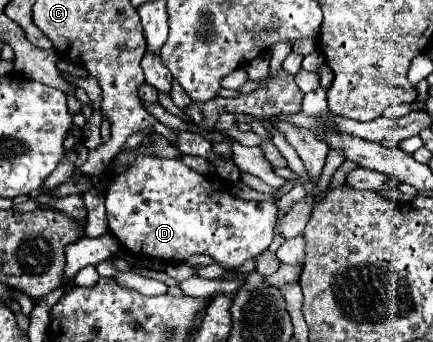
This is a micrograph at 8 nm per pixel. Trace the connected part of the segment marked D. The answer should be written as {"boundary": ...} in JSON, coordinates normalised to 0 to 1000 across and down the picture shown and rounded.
{"boundary":[[[319,456],[314,480],[305,480],[286,509],[254,520],[254,544],[240,573],[254,678],[314,749],[356,749],[393,772],[413,772],[443,743],[480,743],[513,784],[545,789],[564,772],[564,760],[605,743],[633,696],[633,649],[642,620],[633,591],[550,585],[513,544],[513,526],[467,515],[416,468]]]}

